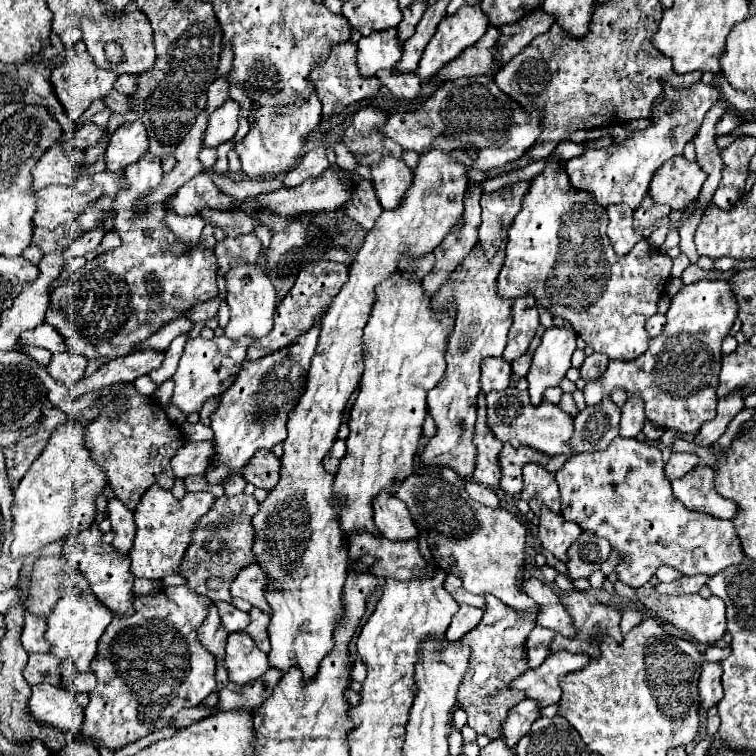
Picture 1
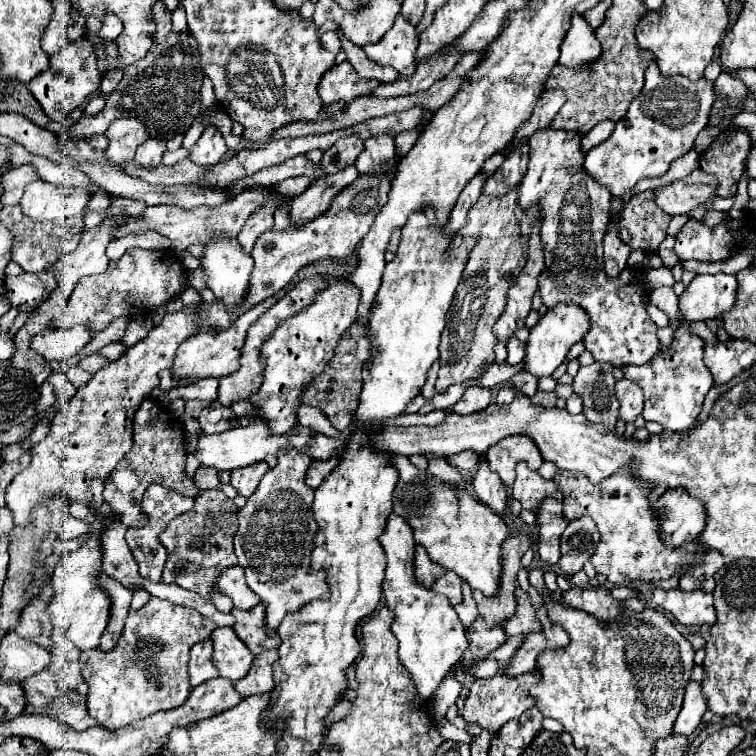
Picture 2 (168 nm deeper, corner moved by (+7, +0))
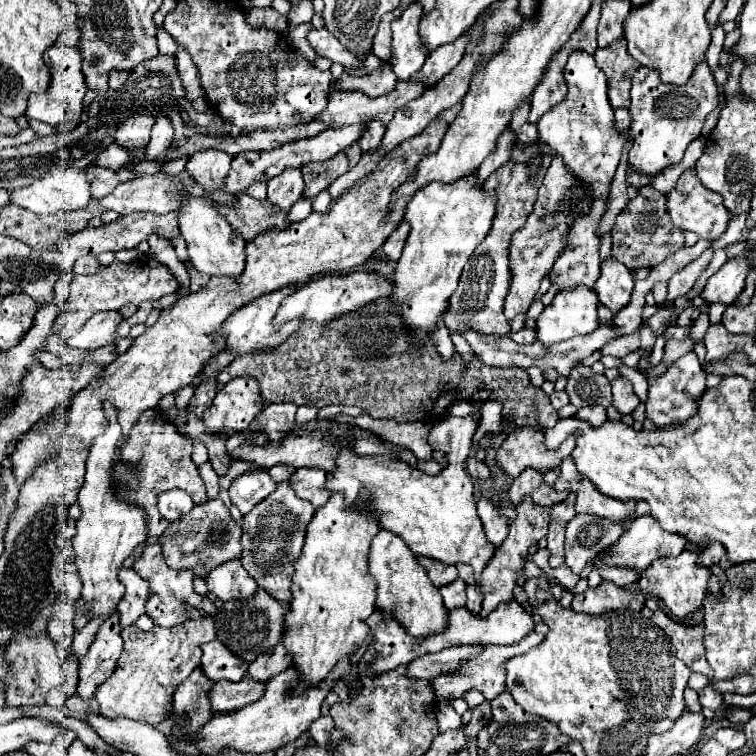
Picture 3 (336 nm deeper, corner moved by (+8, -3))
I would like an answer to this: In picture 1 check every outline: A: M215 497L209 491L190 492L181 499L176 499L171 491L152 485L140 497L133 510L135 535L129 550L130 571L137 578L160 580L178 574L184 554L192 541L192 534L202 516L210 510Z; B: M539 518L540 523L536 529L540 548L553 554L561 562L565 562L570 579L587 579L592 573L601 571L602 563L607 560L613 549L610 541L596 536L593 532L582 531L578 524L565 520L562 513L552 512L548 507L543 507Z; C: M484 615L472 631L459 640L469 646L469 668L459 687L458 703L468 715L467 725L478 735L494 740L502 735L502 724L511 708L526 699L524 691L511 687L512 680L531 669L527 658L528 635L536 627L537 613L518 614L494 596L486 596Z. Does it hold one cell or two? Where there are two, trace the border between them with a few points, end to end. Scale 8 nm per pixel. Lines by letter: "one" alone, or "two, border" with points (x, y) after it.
A: one
B: two, border (583, 531), (567, 549), (565, 563)
C: one

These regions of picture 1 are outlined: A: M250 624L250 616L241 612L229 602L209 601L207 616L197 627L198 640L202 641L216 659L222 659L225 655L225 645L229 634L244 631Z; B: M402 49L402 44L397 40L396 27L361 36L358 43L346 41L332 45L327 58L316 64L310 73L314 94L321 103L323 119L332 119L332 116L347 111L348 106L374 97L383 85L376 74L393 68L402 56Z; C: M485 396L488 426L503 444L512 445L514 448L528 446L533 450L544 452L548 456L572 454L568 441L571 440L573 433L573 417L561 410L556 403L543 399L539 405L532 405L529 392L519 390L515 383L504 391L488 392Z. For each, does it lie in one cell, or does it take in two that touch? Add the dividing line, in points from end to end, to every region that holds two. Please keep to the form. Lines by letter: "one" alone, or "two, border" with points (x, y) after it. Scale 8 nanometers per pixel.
A: two, border (216, 603), (215, 606), (219, 614), (221, 626), (229, 633)
B: two, border (357, 43), (355, 54), (356, 69), (361, 75), (375, 77)
C: one

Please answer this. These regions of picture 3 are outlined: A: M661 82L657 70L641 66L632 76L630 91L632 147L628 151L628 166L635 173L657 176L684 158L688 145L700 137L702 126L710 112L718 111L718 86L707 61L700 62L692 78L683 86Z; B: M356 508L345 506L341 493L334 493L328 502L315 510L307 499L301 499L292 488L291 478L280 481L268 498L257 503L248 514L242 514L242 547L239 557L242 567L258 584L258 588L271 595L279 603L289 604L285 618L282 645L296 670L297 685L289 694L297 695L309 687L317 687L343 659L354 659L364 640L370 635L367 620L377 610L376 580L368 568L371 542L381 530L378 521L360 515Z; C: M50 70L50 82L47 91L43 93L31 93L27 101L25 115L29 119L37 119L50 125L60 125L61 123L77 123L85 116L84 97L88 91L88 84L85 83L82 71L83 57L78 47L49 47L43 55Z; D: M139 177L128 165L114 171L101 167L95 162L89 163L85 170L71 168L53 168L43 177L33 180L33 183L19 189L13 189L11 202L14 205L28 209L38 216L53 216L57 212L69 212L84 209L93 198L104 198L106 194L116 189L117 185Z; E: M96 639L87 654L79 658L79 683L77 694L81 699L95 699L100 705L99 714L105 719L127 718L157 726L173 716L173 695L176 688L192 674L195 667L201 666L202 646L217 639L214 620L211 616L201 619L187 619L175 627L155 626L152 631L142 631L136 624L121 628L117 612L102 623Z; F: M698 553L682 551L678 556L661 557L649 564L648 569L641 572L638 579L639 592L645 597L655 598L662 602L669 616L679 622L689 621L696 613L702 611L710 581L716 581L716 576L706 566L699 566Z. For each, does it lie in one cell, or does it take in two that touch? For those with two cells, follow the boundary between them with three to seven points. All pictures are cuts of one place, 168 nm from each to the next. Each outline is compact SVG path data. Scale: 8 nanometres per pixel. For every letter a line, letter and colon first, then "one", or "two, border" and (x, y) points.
A: one
B: two, border (315, 510), (306, 527), (301, 553), (294, 562), (289, 603)
C: one
D: two, border (85, 170), (89, 190), (93, 197)
E: two, border (121, 628), (121, 653), (112, 672), (95, 689), (94, 698)
F: one

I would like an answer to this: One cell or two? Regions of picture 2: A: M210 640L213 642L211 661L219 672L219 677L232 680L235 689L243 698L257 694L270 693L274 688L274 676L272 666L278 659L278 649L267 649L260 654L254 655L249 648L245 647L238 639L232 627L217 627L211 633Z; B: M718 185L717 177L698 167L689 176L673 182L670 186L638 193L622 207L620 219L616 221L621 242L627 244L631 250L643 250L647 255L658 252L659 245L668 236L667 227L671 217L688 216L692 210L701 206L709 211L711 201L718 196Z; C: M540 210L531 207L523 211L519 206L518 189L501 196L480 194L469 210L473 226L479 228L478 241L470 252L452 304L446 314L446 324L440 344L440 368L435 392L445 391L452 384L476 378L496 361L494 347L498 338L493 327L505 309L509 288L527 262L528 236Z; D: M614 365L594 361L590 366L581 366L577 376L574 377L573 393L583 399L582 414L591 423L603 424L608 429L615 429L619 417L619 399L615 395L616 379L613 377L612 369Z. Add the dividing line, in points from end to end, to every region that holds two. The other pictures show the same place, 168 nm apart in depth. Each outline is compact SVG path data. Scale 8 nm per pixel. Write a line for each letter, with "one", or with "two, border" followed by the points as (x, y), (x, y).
A: two, border (254, 655), (246, 673), (234, 681)
B: two, border (654, 190), (654, 201), (671, 216)
C: one
D: one

